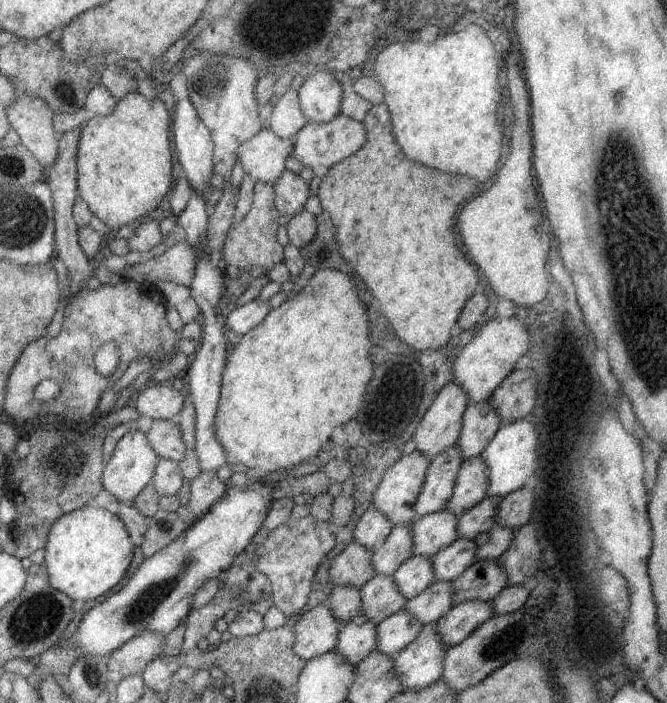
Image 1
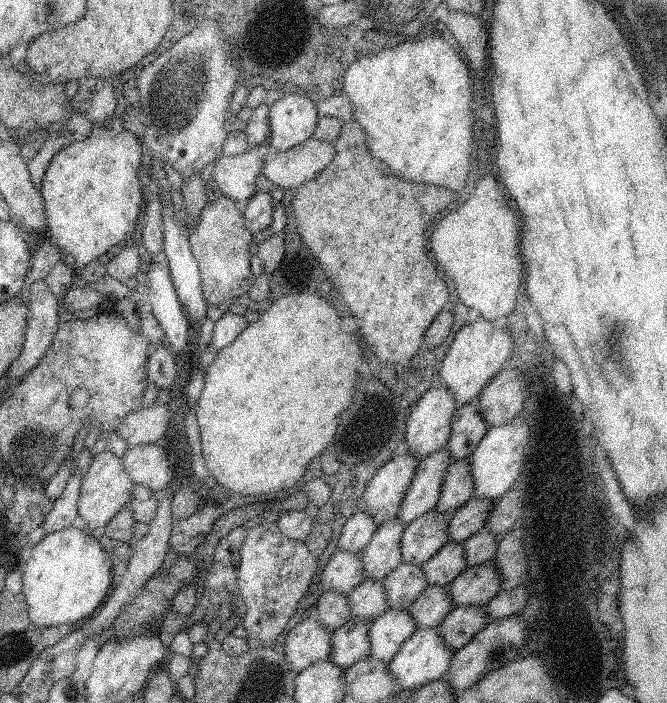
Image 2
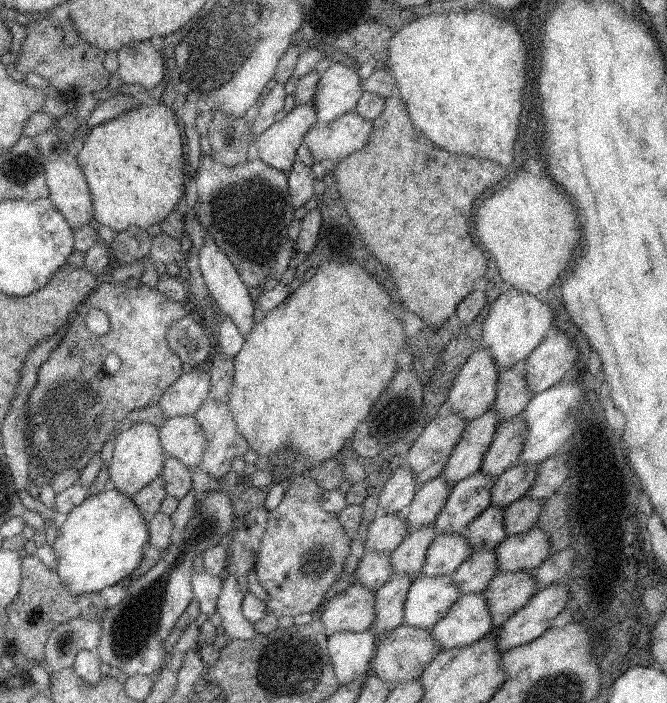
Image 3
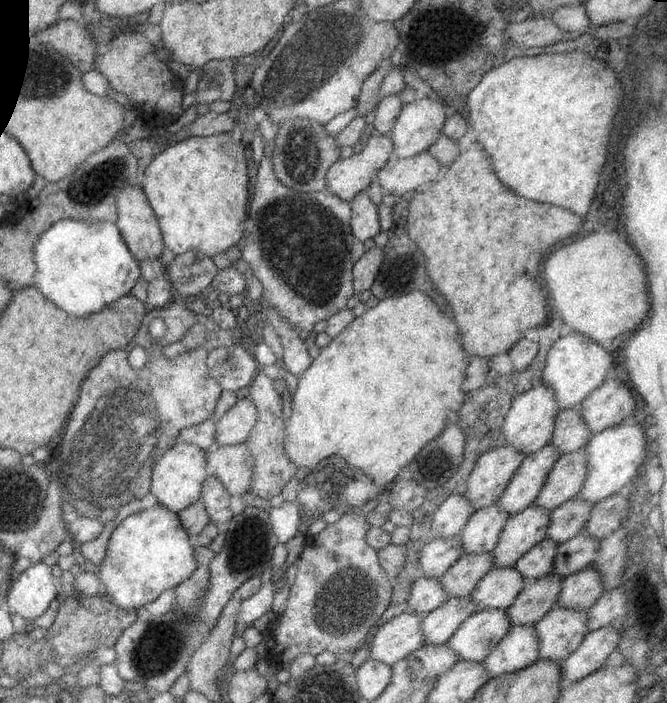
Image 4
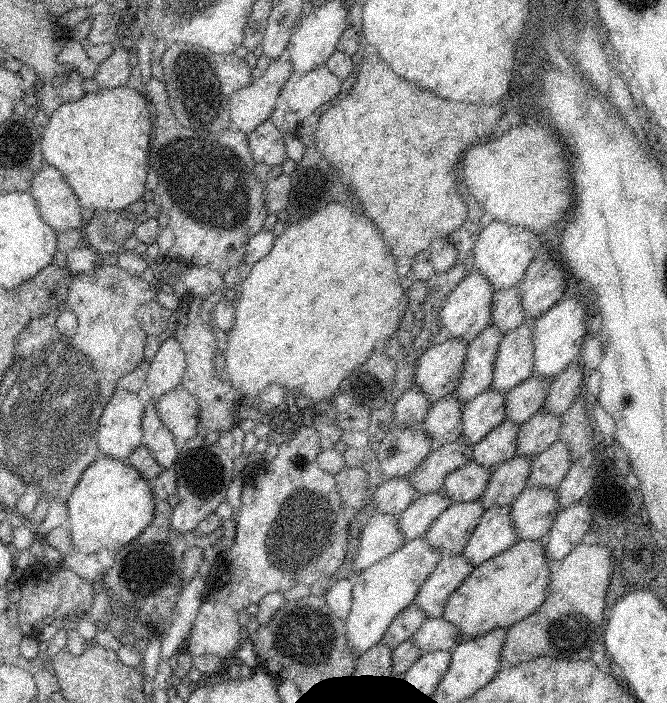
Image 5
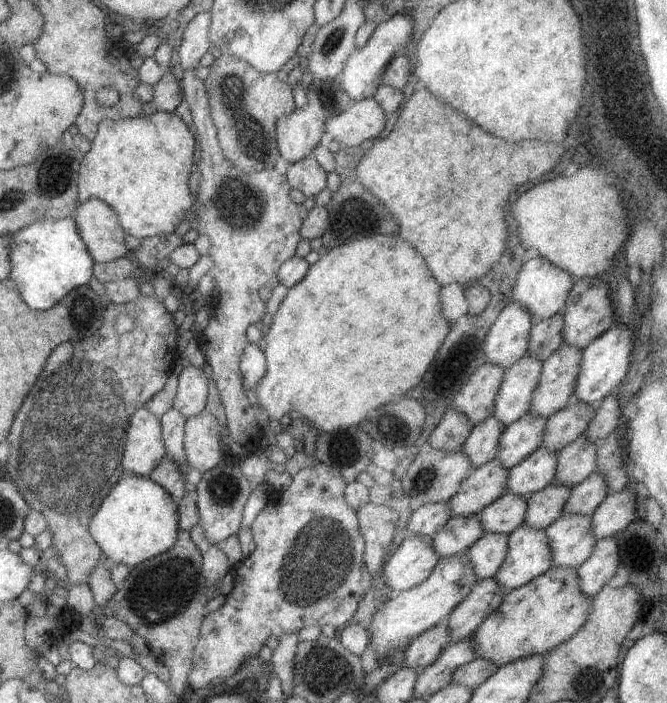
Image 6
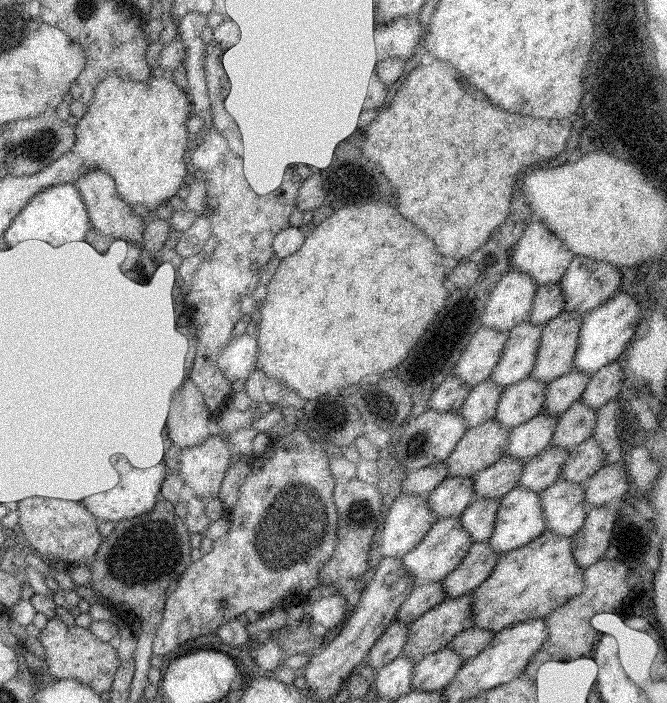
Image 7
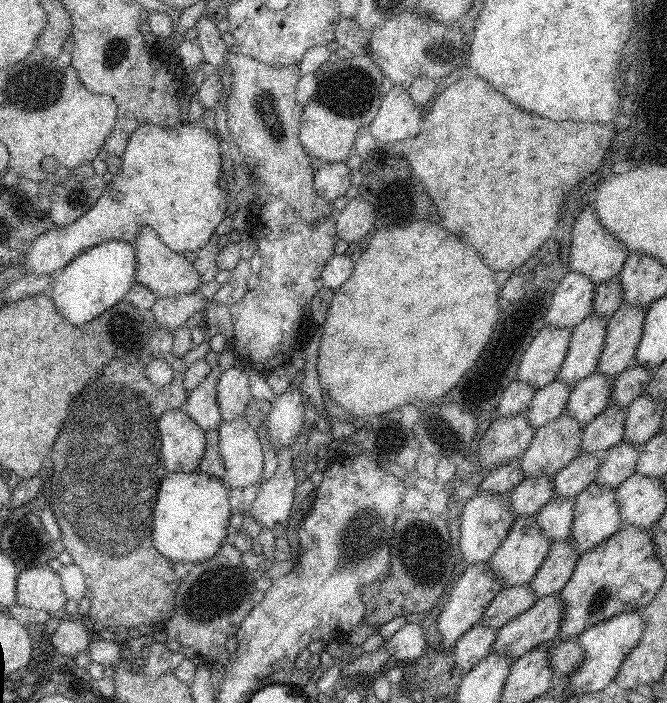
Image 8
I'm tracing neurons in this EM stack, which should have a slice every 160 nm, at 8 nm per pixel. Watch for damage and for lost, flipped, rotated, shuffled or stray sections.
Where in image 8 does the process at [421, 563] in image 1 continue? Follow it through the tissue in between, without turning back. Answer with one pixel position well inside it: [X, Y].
[567, 484]

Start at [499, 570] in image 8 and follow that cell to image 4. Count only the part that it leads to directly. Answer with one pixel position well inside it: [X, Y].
[407, 692]

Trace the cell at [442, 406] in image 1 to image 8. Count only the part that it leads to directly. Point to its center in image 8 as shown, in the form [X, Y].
[572, 303]

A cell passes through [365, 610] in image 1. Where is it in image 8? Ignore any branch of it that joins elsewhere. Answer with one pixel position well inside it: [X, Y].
[554, 444]

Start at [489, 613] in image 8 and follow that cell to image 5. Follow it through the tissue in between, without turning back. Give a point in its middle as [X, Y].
[403, 627]

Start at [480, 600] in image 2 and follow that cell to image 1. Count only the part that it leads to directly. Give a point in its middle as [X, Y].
[482, 581]

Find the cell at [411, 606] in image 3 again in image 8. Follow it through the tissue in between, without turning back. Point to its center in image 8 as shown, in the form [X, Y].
[555, 517]

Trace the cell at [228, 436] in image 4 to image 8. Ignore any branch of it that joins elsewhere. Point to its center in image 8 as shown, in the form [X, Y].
[233, 394]

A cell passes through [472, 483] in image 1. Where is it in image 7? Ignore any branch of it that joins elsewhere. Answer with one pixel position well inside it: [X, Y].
[554, 357]

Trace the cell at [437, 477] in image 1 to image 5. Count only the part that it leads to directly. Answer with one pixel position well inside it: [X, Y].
[476, 376]

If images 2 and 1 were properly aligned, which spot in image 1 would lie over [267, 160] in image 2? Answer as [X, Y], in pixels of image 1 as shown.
[303, 136]

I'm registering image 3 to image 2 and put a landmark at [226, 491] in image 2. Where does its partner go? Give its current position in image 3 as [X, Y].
[254, 466]

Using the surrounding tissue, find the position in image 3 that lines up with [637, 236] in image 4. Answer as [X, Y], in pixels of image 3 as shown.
[575, 177]

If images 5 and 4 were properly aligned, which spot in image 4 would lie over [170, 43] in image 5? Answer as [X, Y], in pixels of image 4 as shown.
[285, 100]

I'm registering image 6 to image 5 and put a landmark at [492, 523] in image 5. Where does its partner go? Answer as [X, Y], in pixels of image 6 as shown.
[505, 568]

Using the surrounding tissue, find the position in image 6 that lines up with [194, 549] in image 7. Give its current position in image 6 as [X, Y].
[223, 583]

